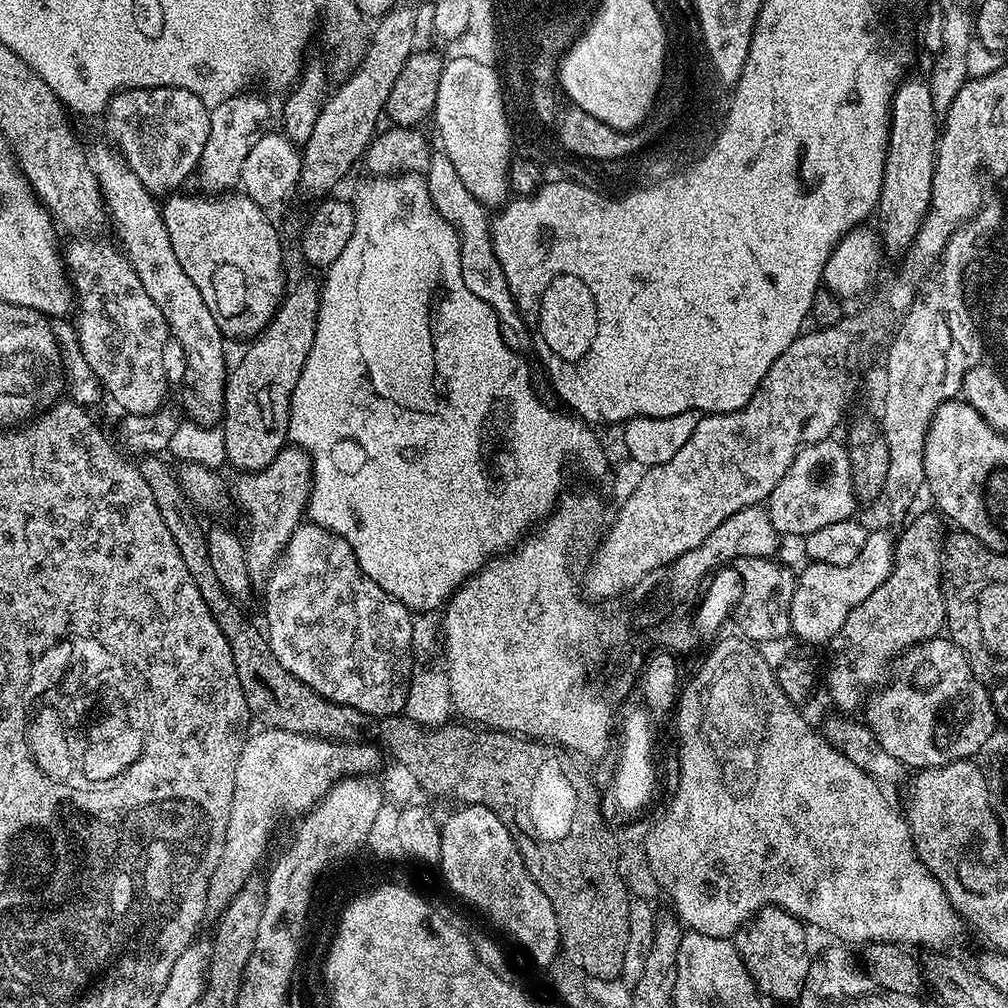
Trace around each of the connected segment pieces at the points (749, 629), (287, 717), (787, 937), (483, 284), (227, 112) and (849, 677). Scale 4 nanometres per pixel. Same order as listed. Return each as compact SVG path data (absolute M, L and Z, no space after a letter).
M739 556L738 559L733 561L732 565L734 569L740 573L744 582L740 601L734 608L732 615L733 621L735 622L736 620L736 624L739 628L737 629L739 635L743 639L755 644L776 642L785 635L788 636L791 633L789 610L791 608L792 596L797 581L795 571L778 560L762 556Z
M182 494L176 496L157 495L159 513L162 514L166 528L172 533L174 542L182 556L186 570L194 580L198 592L215 614L219 629L225 634L234 656L234 666L238 673L239 685L242 686L243 696L246 698L249 713L262 722L265 727L292 731L294 733L311 734L334 741L355 741L360 727L366 723L363 712L357 708L327 701L318 695L310 686L306 686L301 679L295 678L275 657L270 649L267 635L246 616L243 608L229 595L222 582L219 581L215 569L210 563L207 553L207 531L201 526L195 507Z
M768 905L759 909L747 928L740 929L732 937L733 944L746 966L747 972L755 982L757 991L763 997L770 996L776 1000L789 1000L789 1002L799 999L801 986L804 984L812 961L811 955L808 956L808 940L805 931L807 929L804 922L797 919L796 916L782 911L781 908Z
M453 174L447 176L427 177L428 193L442 218L455 226L460 239L460 257L462 258L462 282L466 282L466 290L474 294L474 298L482 298L500 323L500 333L506 346L521 354L527 353L527 348L534 344L534 336L526 323L525 317L512 299L512 291L506 282L506 274L502 274L502 262L498 262L498 254L494 254L492 241L492 226L489 209L474 198L460 178Z
M245 90L226 98L226 102L218 102L208 113L210 118L210 134L206 138L206 150L202 150L198 177L200 176L201 189L207 190L212 194L223 194L229 190L235 189L240 182L240 171L246 163L246 154L250 154L250 149L254 147L254 142L262 138L264 133L269 131L270 124L268 119L273 119L274 112L268 109L268 104L253 90Z
M935 511L932 512L924 512L921 516L914 517L905 526L904 533L895 537L895 560L892 573L861 605L850 610L846 622L827 645L828 669L825 672L823 669L822 684L824 682L828 687L829 698L841 708L839 710L841 713L852 714L856 707L857 711L867 701L870 690L879 689L885 683L897 657L907 648L921 644L923 640L931 640L933 636L941 635L945 627L940 566L946 527L944 528L945 521Z

